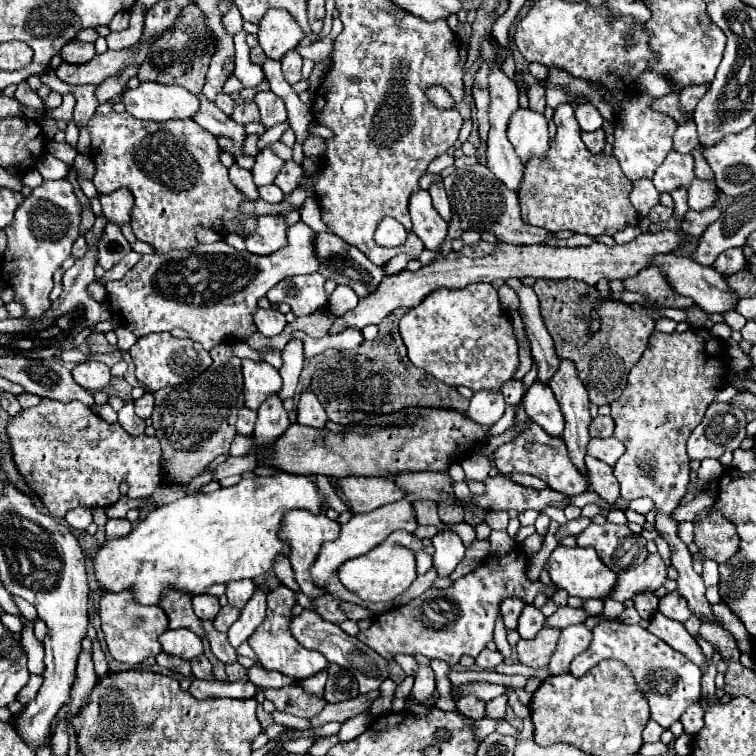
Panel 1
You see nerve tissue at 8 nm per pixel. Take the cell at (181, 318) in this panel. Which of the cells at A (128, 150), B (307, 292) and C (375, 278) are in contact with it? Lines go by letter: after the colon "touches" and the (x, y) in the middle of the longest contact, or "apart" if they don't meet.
A: touches (172, 250)
B: touches (290, 277)
C: touches (316, 252)

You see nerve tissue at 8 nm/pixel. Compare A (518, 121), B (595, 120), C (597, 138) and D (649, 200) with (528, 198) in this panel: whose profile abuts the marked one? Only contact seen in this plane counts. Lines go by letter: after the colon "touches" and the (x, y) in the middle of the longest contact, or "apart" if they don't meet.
A: touches (540, 156)
B: touches (576, 119)
C: touches (586, 146)
D: touches (632, 203)

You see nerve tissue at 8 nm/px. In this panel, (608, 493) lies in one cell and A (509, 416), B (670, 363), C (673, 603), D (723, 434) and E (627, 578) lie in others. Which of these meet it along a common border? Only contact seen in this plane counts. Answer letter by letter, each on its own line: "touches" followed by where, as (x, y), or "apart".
A: apart
B: touches (617, 480)
C: apart
D: apart
E: apart

